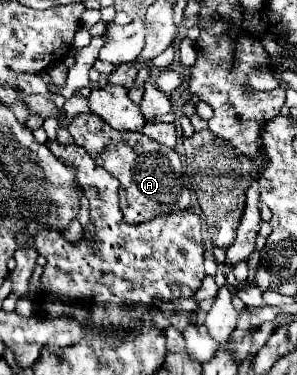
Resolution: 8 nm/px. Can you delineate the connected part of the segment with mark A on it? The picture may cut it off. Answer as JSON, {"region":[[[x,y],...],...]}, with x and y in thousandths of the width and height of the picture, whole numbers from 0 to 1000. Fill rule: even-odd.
{"region":[[[313,301],[259,307],[232,355],[259,387],[279,387],[313,429],[401,477],[401,531],[428,595],[488,595],[529,573],[616,563],[643,541],[643,515],[616,483],[616,429],[589,397],[556,397],[502,376],[481,355],[407,355],[374,344]]]}

